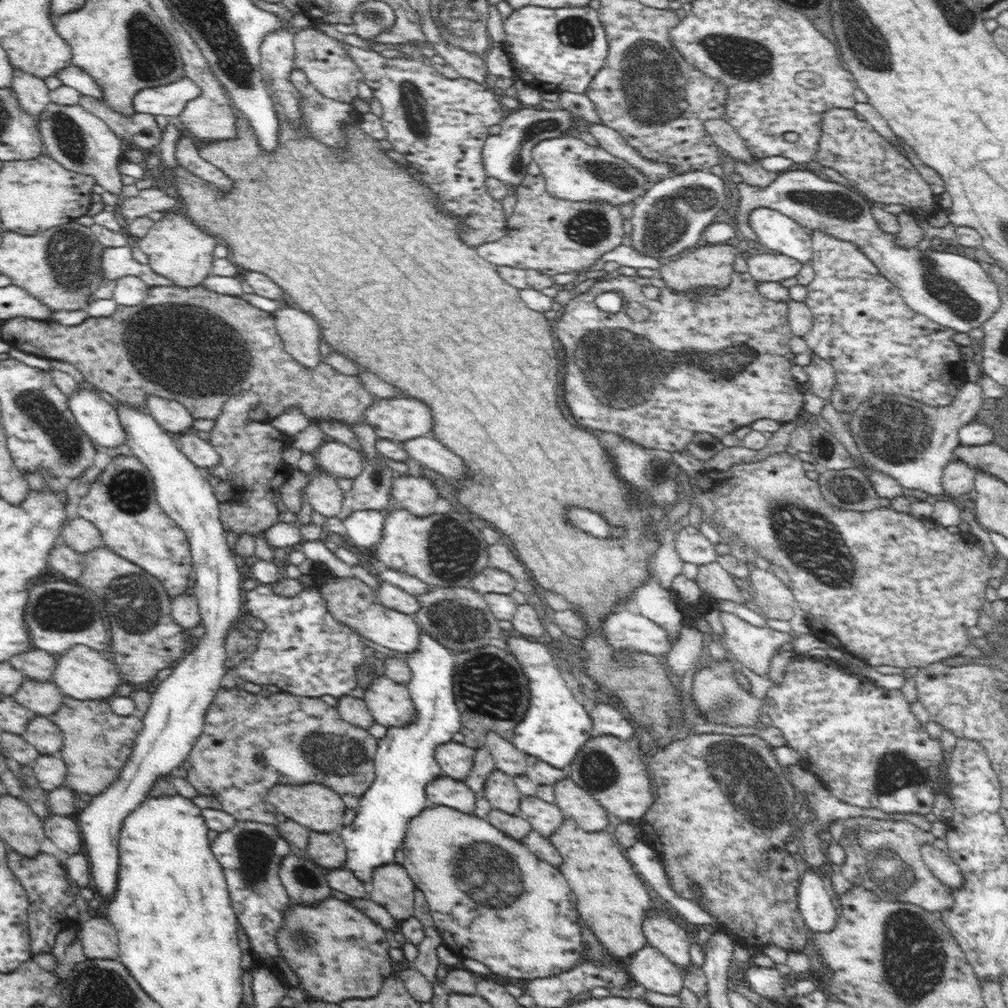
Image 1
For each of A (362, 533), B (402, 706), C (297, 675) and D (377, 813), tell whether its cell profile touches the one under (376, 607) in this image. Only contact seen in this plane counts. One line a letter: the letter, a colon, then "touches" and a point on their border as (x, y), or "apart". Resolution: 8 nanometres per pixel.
A: apart
B: apart
C: touches (331, 614)
D: touches (418, 643)

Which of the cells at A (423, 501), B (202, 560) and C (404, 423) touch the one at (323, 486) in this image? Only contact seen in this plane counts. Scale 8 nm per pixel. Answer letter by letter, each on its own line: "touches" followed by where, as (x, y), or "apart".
A: apart
B: apart
C: apart

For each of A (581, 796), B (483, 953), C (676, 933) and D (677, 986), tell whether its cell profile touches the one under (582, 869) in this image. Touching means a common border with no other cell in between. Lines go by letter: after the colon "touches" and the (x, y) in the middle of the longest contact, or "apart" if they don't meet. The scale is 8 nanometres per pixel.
A: touches (585, 830)
B: touches (576, 899)
C: touches (641, 926)
D: touches (635, 951)

